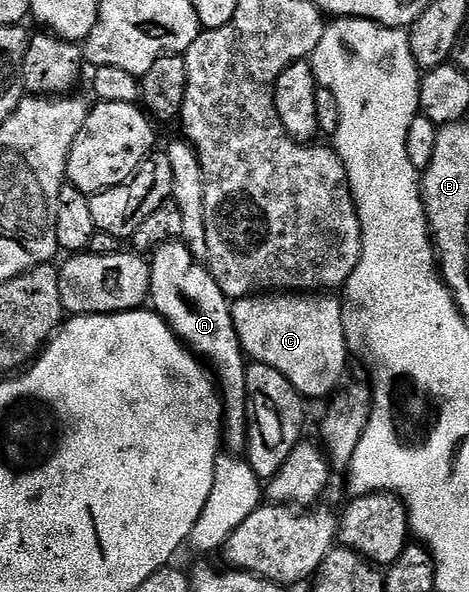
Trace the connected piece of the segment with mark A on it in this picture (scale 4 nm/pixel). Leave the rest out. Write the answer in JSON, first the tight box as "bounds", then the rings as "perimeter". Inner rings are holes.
{"bounds":[148,240,249,453],"perimeter":[[[181,240],[167,242],[151,253],[149,273],[151,286],[148,303],[152,311],[163,317],[177,339],[211,369],[223,401],[224,443],[230,444],[234,453],[244,453],[249,430],[247,357],[235,330],[229,297],[223,294],[223,290],[219,290],[219,282],[215,282],[208,267],[195,259]]]}

